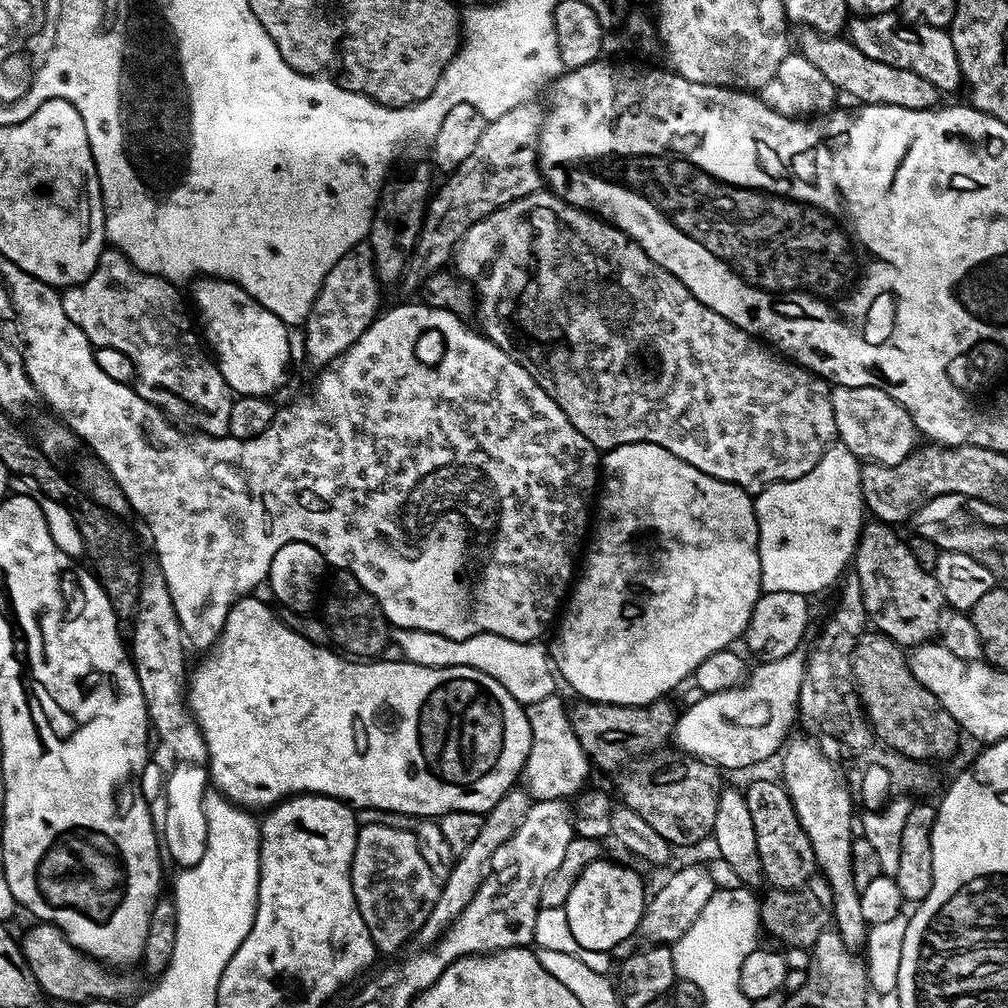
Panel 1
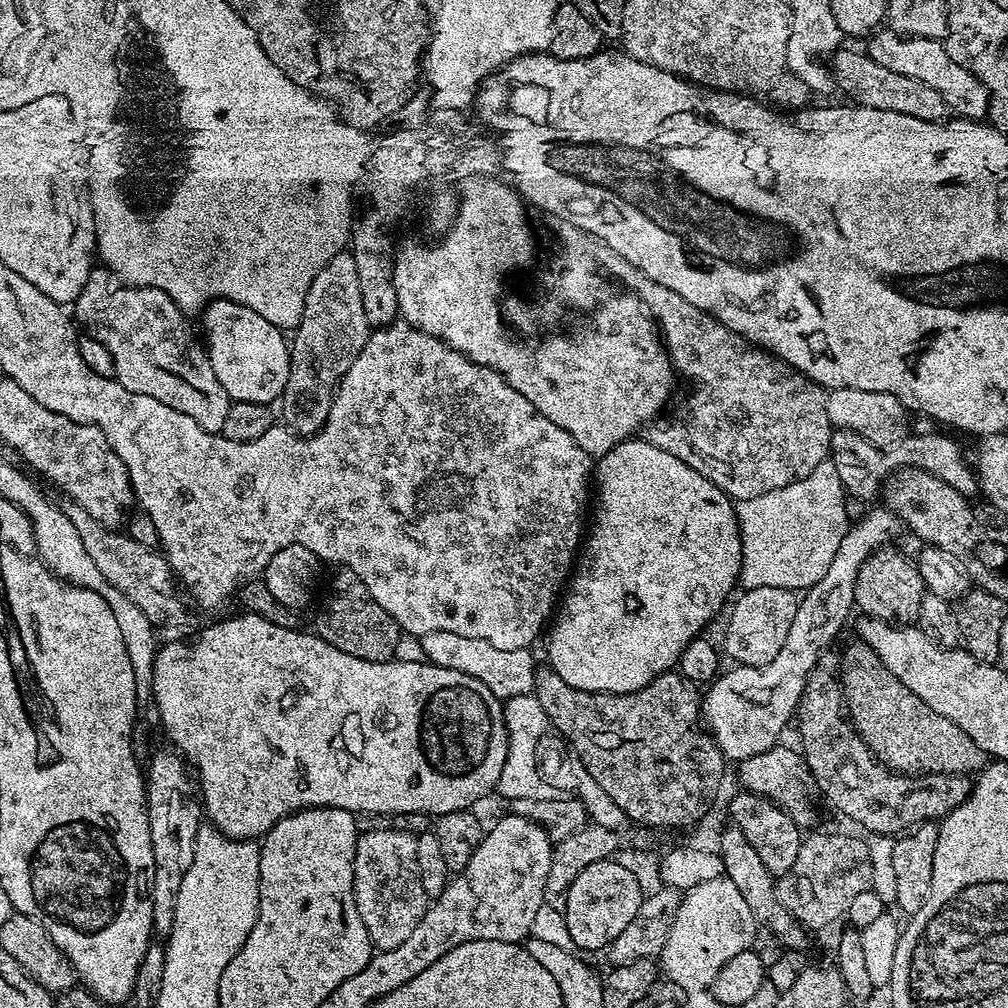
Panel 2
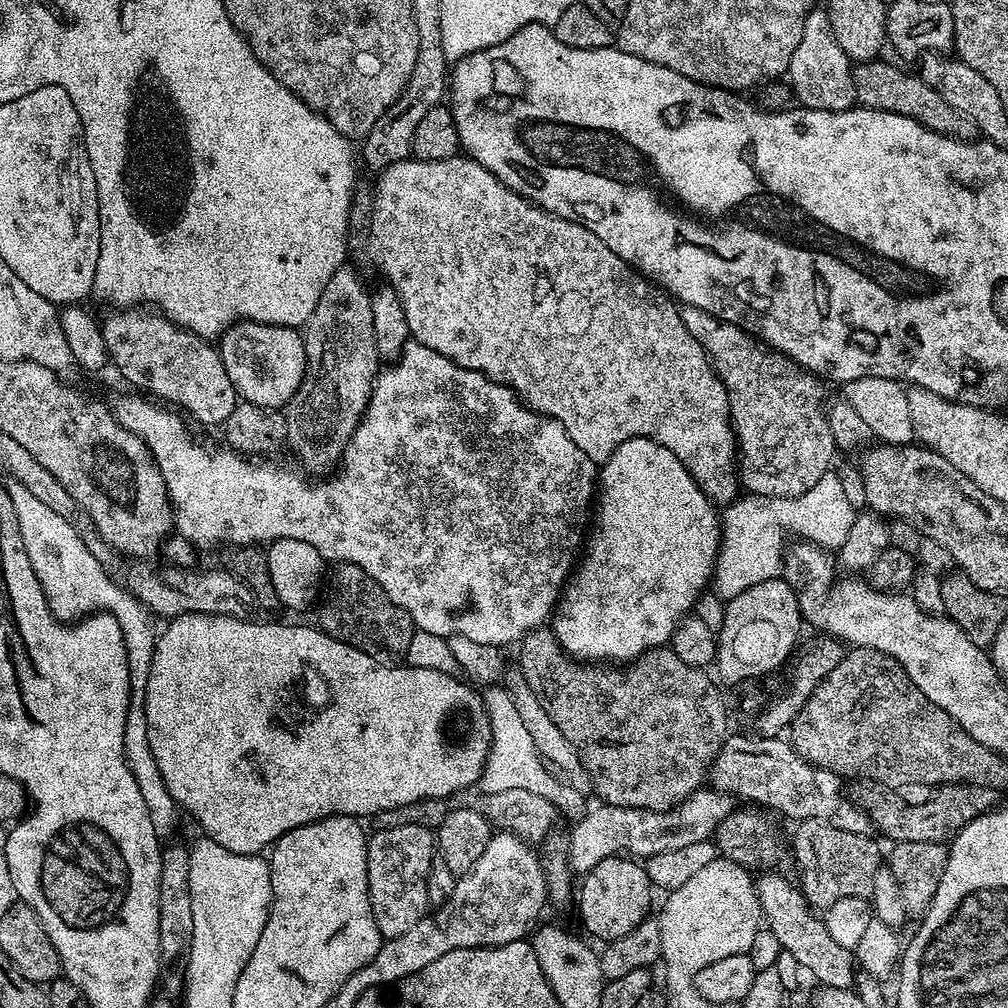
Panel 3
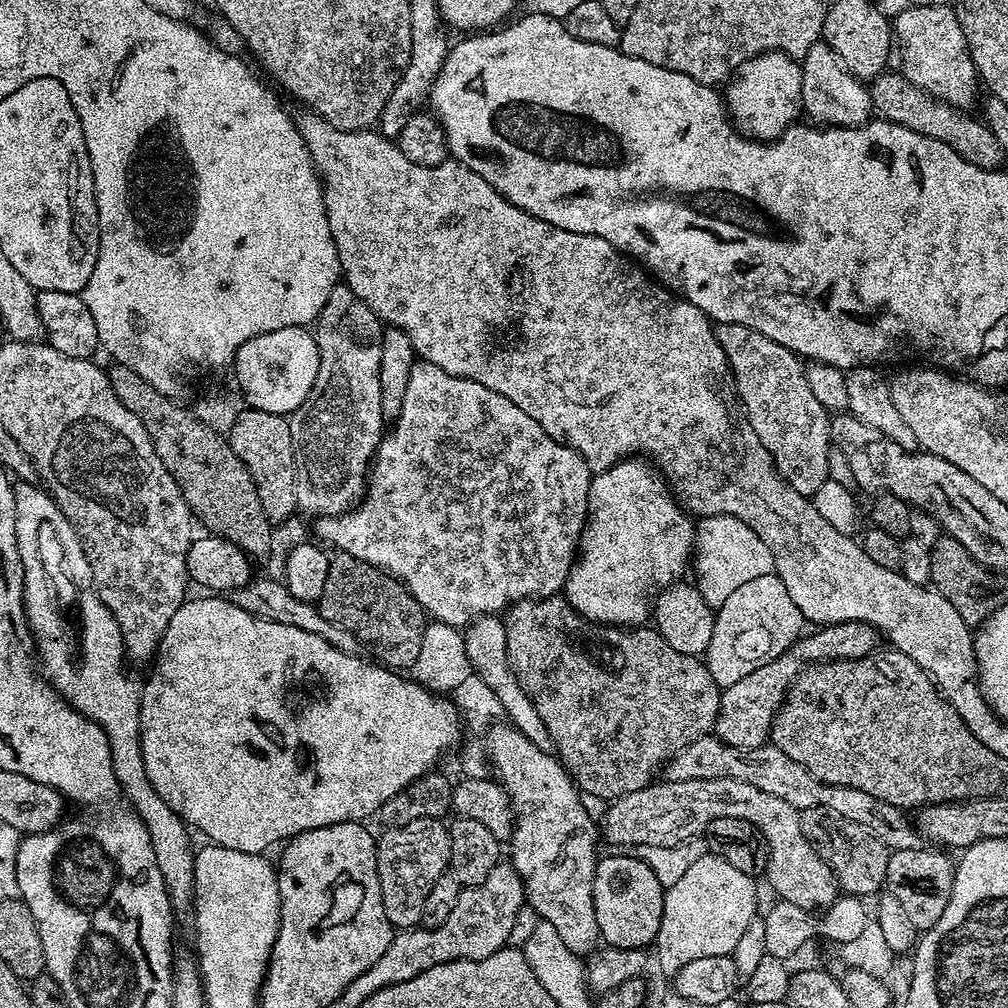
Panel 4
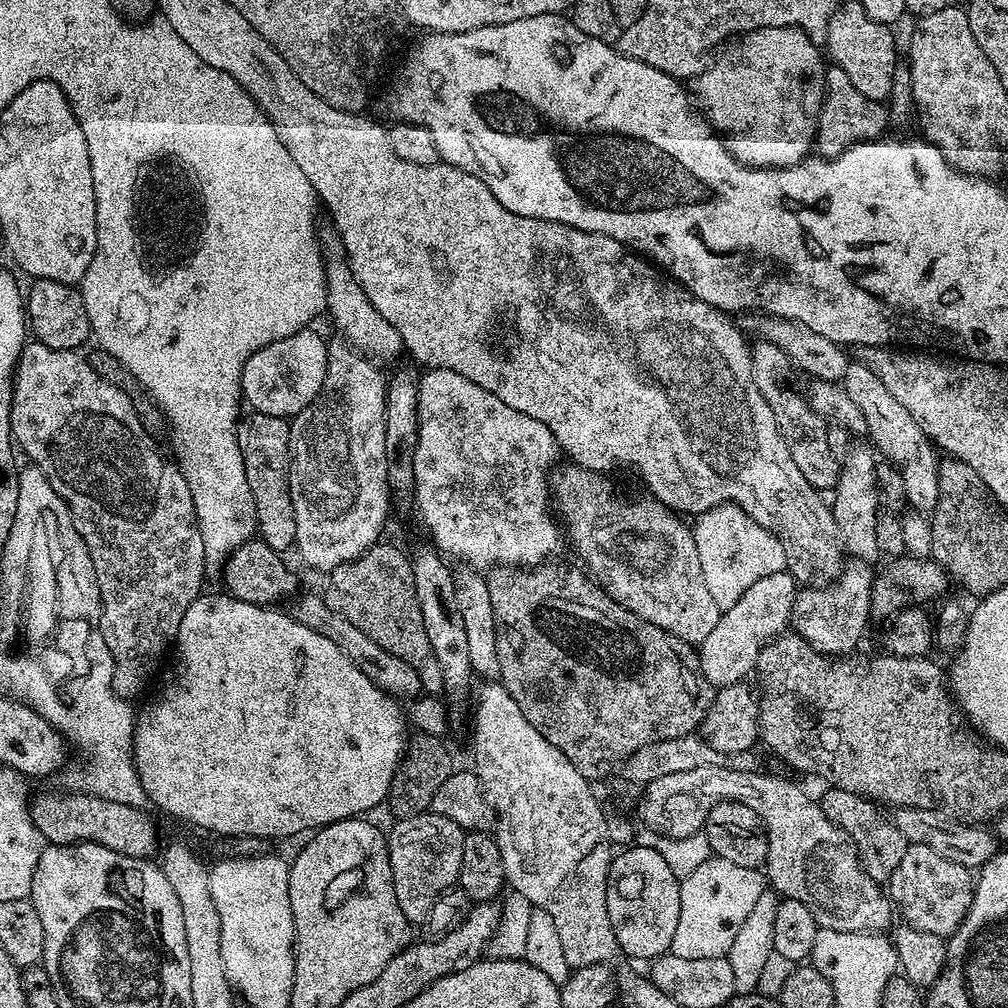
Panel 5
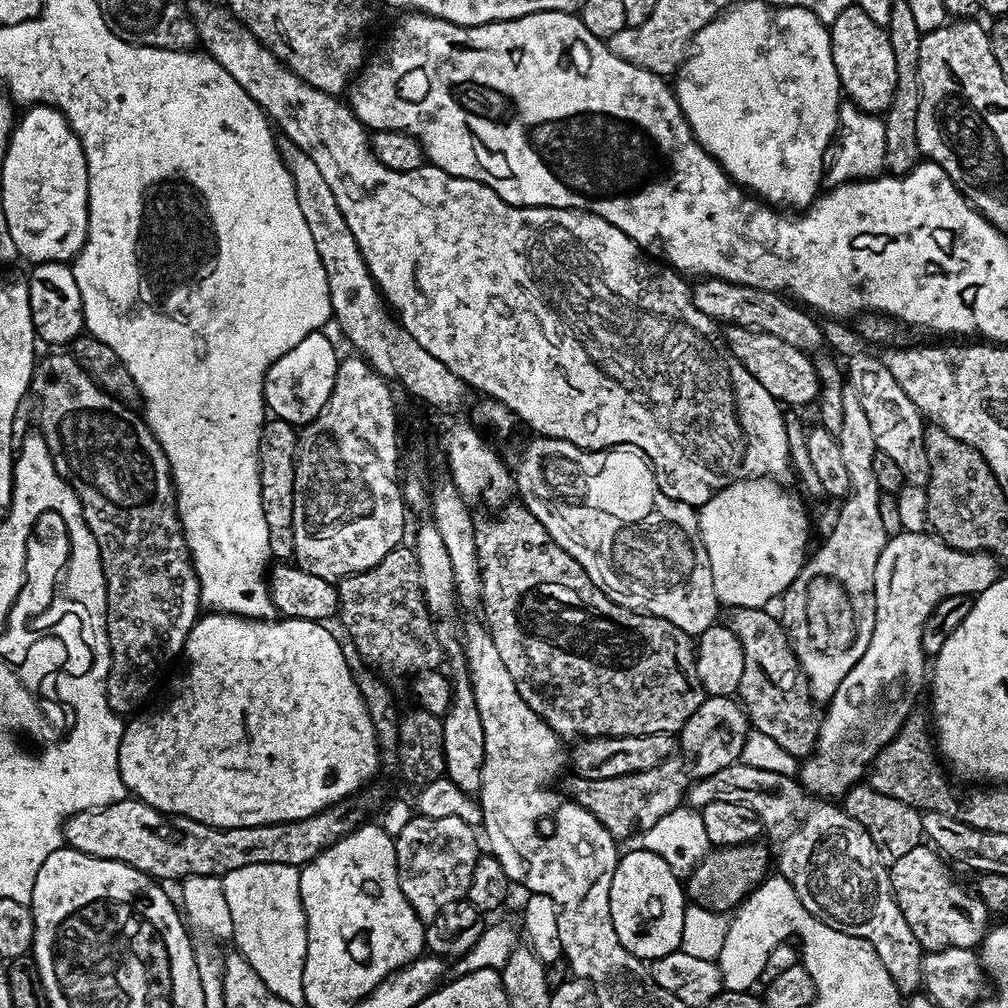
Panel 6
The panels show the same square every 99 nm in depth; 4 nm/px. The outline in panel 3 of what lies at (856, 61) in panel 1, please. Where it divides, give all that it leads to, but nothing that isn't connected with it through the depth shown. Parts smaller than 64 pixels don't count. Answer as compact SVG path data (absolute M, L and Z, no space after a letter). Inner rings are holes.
M877 58L857 63L852 69L852 77L857 105L914 118L914 122L943 136L950 136L953 140L977 139L978 133L974 122L970 122L966 114L954 110L954 106L950 106L950 102L946 102L946 98L942 98L938 90L926 86L926 82L918 74L912 73L911 76L910 73L903 72L898 65L887 64L884 58Z

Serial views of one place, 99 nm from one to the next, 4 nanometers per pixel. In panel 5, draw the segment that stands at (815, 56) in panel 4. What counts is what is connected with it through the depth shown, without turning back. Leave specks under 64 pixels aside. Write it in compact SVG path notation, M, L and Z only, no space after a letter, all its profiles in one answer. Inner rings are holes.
M835 66L824 73L824 101L818 113L814 148L819 155L827 158L842 154L850 146L867 140L879 140L890 125L889 109L881 101L866 98L859 90L854 90L850 77Z

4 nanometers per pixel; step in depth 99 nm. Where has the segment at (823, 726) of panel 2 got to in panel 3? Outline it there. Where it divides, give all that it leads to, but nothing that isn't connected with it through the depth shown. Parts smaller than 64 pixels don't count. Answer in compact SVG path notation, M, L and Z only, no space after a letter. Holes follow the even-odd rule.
M856 780L850 788L850 798L872 821L877 833L889 836L892 842L934 842L944 844L957 836L974 818L997 807L997 789L977 784L941 784L929 800L907 804L893 789L871 780Z

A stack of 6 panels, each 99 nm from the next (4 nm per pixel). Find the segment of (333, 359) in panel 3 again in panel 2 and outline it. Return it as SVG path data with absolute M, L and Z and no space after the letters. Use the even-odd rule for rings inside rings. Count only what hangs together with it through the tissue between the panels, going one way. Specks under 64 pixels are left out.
M351 251L339 252L314 278L310 290L306 294L306 306L300 323L294 329L294 339L290 344L292 353L292 369L284 387L282 405L288 415L287 423L301 434L311 434L320 431L328 421L332 409L332 397L340 383L340 379L350 370L354 358L362 354L370 335L370 325L362 302L362 282L358 274L358 262Z

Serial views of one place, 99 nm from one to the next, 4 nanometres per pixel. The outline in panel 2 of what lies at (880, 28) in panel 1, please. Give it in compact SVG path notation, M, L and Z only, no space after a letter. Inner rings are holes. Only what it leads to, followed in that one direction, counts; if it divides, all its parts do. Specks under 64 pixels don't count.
M877 30L871 33L866 45L868 55L878 62L878 66L886 66L886 70L894 70L898 74L906 74L908 78L918 78L928 86L938 90L941 101L953 108L957 117L965 120L983 121L988 114L988 91L986 86L969 68L965 68L952 55L943 39L931 40L922 36L900 36L891 30Z

